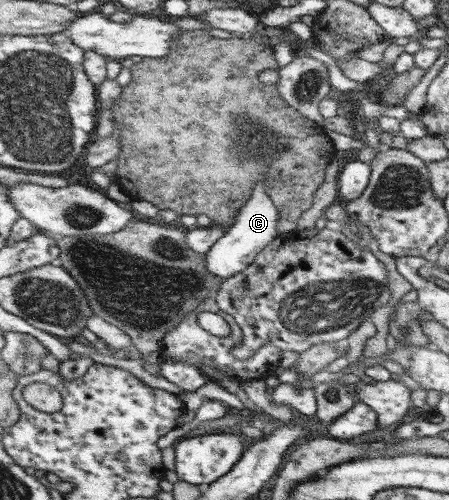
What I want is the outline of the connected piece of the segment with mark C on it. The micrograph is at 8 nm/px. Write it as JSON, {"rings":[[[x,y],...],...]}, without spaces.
{"rings":[[[264,183],[256,184],[250,191],[249,200],[239,209],[235,222],[226,229],[225,235],[212,246],[207,254],[207,268],[211,274],[222,281],[244,271],[264,248],[268,248],[280,235],[281,213],[278,211],[274,198],[270,197]]]}

